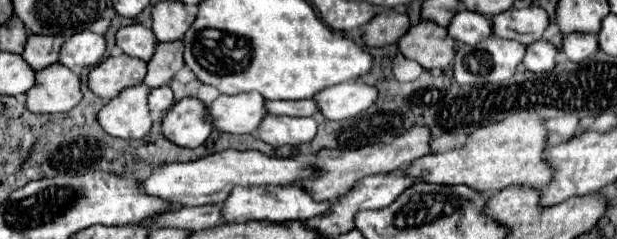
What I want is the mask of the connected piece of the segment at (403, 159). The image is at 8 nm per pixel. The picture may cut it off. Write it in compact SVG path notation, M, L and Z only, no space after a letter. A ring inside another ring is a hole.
M415 125L407 133L395 137L391 143L377 143L377 145L369 145L369 147L361 147L361 149L345 149L345 151L321 149L313 161L313 165L317 165L317 169L321 169L321 177L317 177L317 181L303 181L301 187L307 193L313 193L315 201L335 201L341 195L345 195L359 179L363 179L367 175L375 175L375 173L401 171L401 169L409 167L411 161L415 161L417 157L431 153L429 141L431 141L429 129Z

